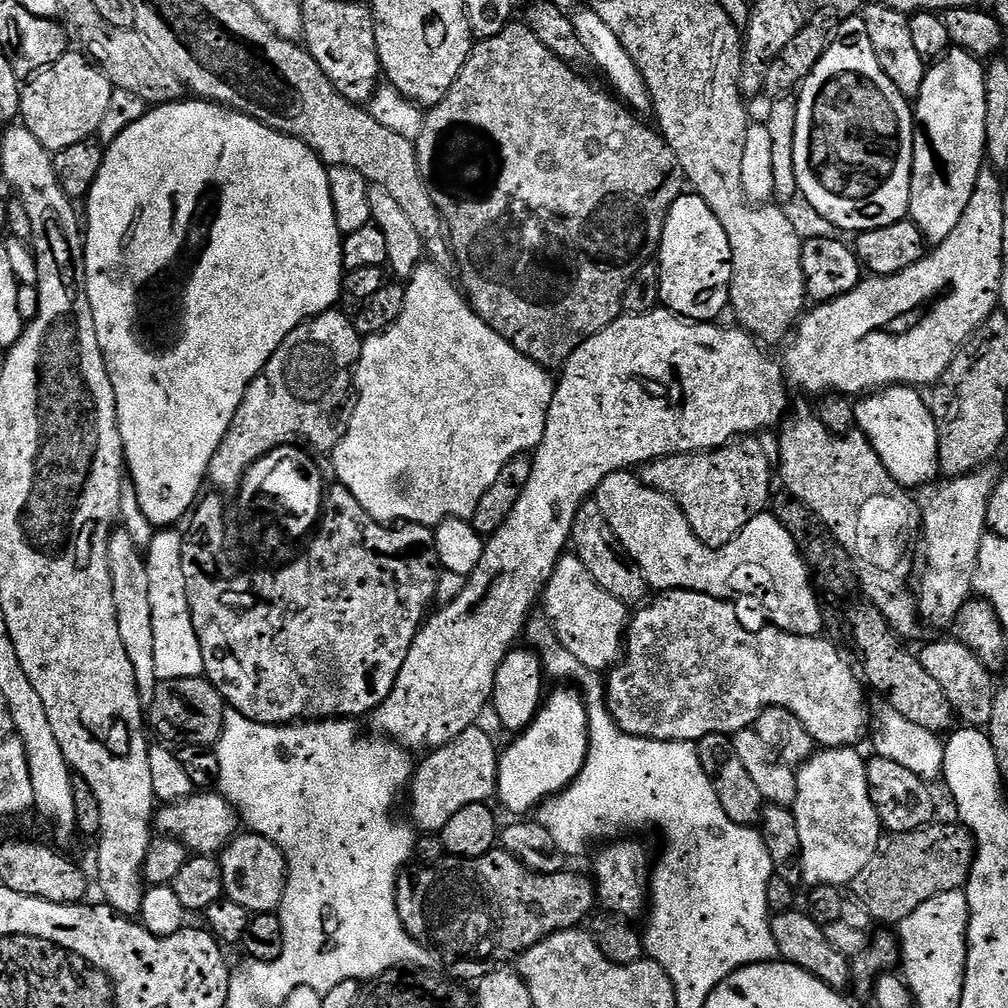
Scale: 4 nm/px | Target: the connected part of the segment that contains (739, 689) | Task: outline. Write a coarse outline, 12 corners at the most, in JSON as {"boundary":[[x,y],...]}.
{"boundary":[[668,590],[606,676],[626,734],[698,742],[790,710],[825,749],[870,728],[823,635]]}

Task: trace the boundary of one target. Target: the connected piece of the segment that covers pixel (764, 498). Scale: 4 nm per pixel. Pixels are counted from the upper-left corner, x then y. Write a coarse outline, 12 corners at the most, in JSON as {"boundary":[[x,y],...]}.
{"boundary":[[756,438],[639,465],[696,537],[725,548],[768,504]]}

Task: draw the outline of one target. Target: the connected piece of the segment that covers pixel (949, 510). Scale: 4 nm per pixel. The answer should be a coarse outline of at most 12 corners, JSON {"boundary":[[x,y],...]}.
{"boundary":[[957,476],[922,512],[918,611],[951,625],[974,592],[998,476]]}

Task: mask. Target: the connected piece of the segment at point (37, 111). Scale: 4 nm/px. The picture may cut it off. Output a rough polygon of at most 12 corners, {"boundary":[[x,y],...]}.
{"boundary":[[69,51],[20,93],[23,127],[52,154],[95,137],[113,87]]}

